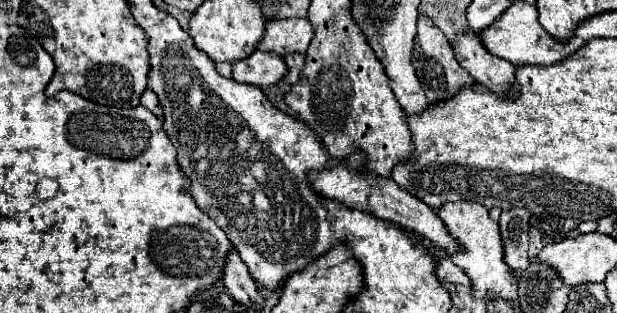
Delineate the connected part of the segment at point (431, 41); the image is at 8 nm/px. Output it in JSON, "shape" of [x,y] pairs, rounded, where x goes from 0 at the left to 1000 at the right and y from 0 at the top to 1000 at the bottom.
{"shape":[[[679,54],[676,73],[679,99],[676,99],[676,125],[673,125],[673,157],[669,157],[669,201],[673,201],[673,227],[676,246],[686,272],[686,291],[692,304],[695,329],[715,329],[724,323],[731,310],[737,310],[737,297],[744,297],[750,278],[767,272],[770,252],[763,252],[763,240],[757,240],[757,227],[750,227],[750,214],[744,208],[744,195],[737,188],[737,169],[724,131],[724,118],[718,112],[718,99],[712,99],[695,54]]]}

